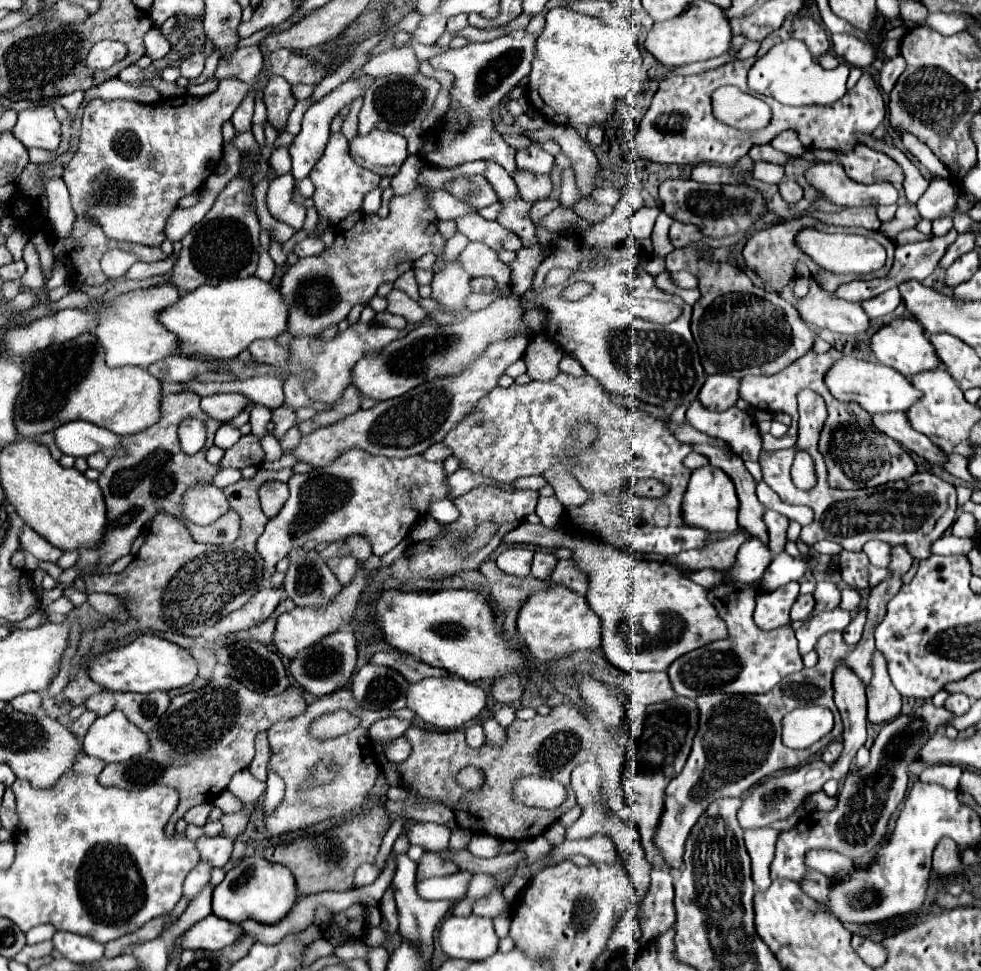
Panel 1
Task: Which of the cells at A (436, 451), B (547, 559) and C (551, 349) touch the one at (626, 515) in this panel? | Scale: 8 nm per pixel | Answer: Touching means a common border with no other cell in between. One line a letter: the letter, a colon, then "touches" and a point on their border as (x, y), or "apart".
A: touches (447, 447)
B: apart
C: touches (548, 379)

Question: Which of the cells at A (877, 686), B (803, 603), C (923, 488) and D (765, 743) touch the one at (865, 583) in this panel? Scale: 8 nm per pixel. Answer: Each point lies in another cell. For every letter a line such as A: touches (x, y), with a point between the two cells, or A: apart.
A: apart
B: apart
C: touches (852, 551)
D: touches (883, 579)

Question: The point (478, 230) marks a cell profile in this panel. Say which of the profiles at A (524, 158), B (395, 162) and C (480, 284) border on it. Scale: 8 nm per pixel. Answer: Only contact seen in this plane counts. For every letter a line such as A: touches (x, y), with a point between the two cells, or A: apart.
A: apart
B: apart
C: apart

